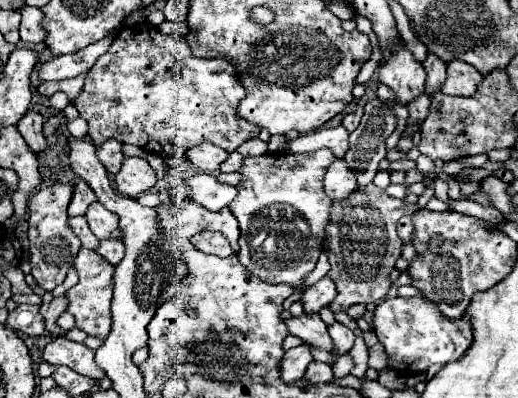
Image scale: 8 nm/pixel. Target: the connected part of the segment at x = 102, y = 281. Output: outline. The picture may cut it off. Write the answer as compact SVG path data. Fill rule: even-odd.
M80 248L76 260L74 260L74 268L78 272L78 284L72 286L66 292L68 298L68 312L74 314L76 318L76 326L80 330L84 330L88 336L96 336L96 338L106 338L110 334L110 324L112 324L112 316L110 316L110 300L112 300L112 276L114 276L114 266L106 264L106 260L102 260L102 256L98 256L94 250L86 250Z

